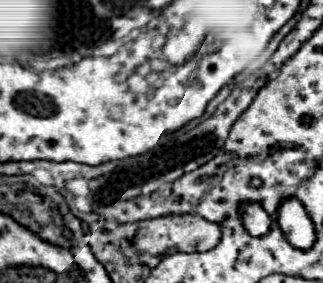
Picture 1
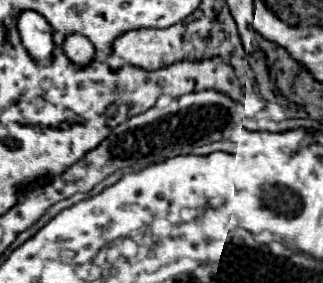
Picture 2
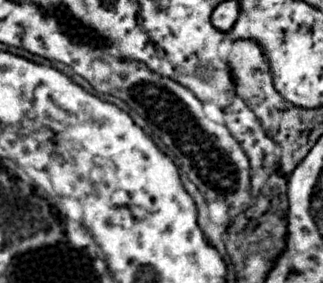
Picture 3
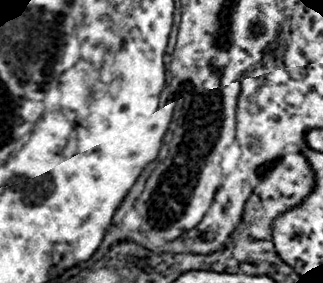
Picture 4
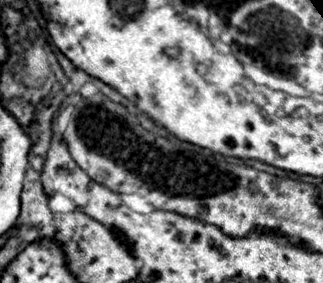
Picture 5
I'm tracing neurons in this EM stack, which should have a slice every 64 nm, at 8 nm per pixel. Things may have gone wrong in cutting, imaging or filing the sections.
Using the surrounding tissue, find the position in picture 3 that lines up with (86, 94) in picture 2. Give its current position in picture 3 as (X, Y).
(189, 46)

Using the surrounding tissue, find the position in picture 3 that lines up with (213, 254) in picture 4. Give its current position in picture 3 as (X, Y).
(285, 153)

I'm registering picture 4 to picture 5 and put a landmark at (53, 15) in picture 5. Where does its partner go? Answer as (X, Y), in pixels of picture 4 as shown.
(59, 265)

